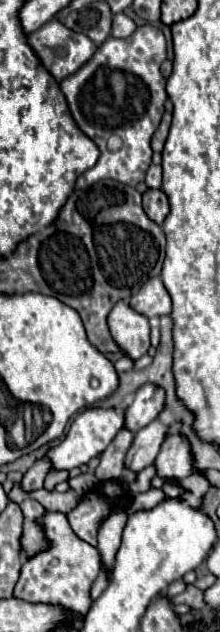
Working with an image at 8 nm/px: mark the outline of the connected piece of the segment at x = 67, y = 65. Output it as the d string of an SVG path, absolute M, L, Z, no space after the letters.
M51 19L35 33L29 33L27 43L35 49L41 65L55 81L63 81L67 75L75 73L95 53L95 45L87 35L73 33L57 19Z

